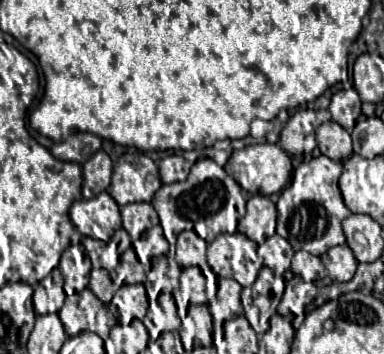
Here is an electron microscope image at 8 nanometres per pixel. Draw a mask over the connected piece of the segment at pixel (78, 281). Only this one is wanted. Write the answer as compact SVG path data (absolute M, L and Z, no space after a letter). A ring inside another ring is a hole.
M80 244L64 251L58 269L64 278L63 289L67 296L78 294L88 286L92 265Z

